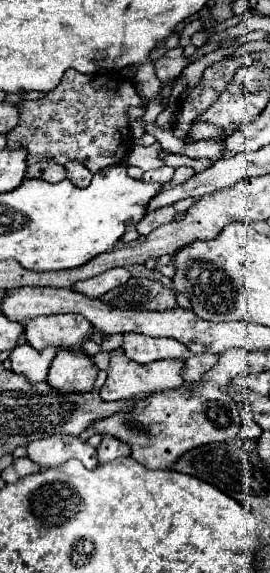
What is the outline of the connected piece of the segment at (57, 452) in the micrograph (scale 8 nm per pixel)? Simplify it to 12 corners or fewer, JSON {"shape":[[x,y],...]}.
{"shape":[[53,434],[27,446],[27,458],[57,468],[71,458],[95,468],[97,450],[79,436]]}

